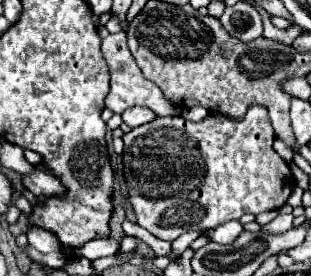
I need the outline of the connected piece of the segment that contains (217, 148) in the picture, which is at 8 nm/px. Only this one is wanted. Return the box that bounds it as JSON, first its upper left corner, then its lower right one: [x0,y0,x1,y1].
[122,105,294,241]

